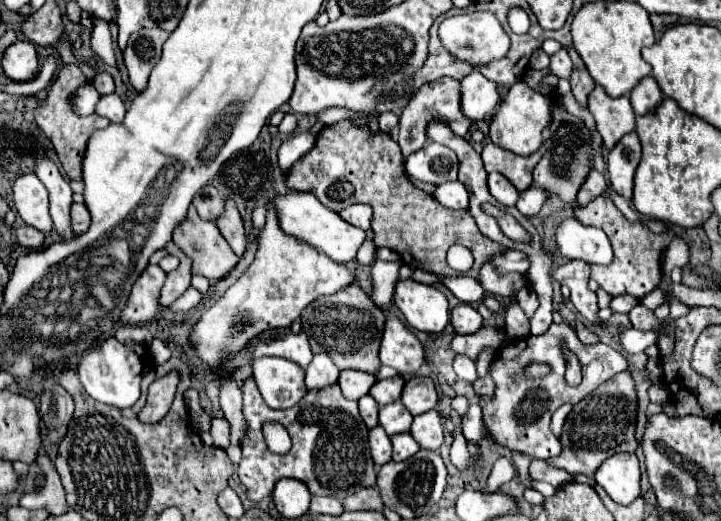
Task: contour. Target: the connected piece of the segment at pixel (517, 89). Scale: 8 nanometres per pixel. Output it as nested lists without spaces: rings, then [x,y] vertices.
[[[518,82],[506,92],[502,104],[498,106],[496,114],[490,120],[490,140],[504,150],[528,156],[542,146],[542,130],[548,124],[550,124],[550,100],[540,92],[528,88],[524,82]]]

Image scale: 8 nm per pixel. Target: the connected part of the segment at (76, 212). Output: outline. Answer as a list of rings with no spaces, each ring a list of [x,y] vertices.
[[[72,204],[72,228],[76,228],[80,234],[86,232],[90,226],[90,212],[84,204]]]

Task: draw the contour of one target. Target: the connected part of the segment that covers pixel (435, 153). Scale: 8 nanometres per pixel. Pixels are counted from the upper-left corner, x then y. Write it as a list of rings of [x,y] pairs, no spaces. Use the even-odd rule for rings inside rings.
[[[426,142],[426,146],[406,158],[404,170],[416,180],[442,184],[458,178],[458,158],[446,146]]]

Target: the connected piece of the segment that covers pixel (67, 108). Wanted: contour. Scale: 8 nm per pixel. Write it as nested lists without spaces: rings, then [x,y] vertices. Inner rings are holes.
[[[72,64],[64,66],[58,72],[58,76],[52,80],[44,104],[36,110],[36,122],[38,122],[38,126],[52,140],[52,144],[54,144],[54,148],[58,152],[58,158],[60,158],[66,174],[72,180],[82,180],[82,158],[84,158],[84,152],[86,152],[86,142],[92,136],[92,132],[96,132],[100,128],[106,128],[110,124],[110,120],[106,120],[102,116],[86,116],[86,118],[80,118],[74,112],[74,108],[70,104],[70,98],[74,96],[74,92],[82,84],[86,84],[86,76],[82,74],[82,70],[78,66],[72,66]]]

